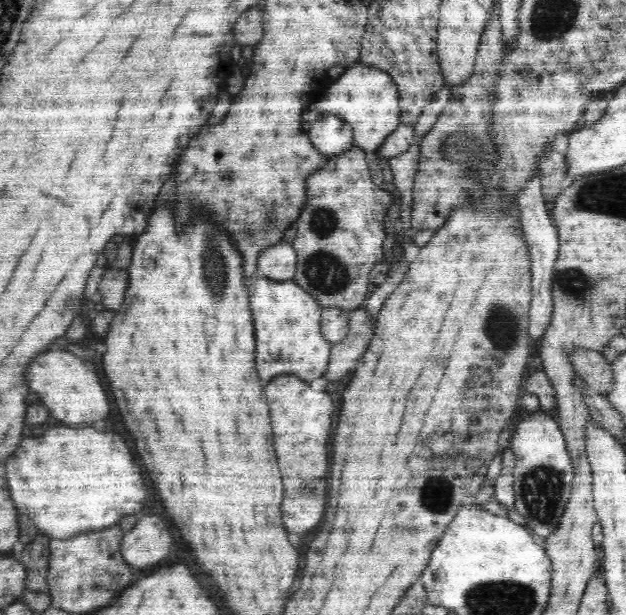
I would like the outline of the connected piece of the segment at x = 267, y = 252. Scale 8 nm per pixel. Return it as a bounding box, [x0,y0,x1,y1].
[250,241,297,281]

